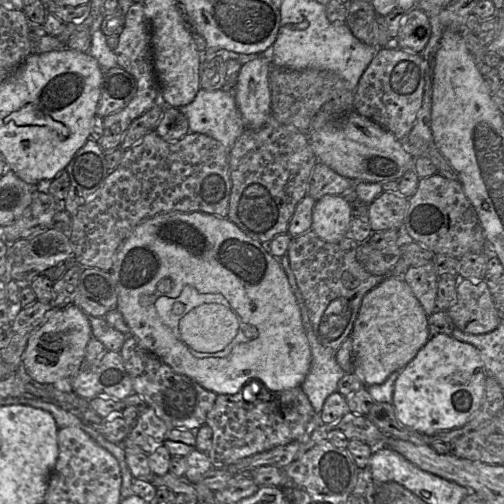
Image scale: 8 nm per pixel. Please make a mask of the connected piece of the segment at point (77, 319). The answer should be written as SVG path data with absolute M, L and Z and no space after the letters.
M75 304L52 308L41 325L31 334L22 355L23 371L41 384L70 380L84 365L86 347L92 338L88 316Z

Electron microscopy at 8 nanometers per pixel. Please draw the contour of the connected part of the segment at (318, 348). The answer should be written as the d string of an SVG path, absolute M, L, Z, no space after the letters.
M288 255L277 258L283 268L300 309L303 328L311 350L310 370L301 387L317 413L322 411L325 400L338 390L339 380L345 371L336 360L336 351L323 346L317 339L309 318L308 308L296 283Z

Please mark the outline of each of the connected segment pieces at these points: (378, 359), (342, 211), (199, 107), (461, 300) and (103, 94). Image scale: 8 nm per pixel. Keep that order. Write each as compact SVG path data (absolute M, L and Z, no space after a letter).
M387 275L363 298L352 333L353 373L363 386L382 384L429 340L428 315L403 276Z
M325 195L314 205L311 231L325 242L338 243L349 235L352 218L350 203L342 195Z
M200 89L190 104L178 107L177 109L188 119L189 133L199 133L209 136L220 142L227 152L230 152L245 130L233 93L222 90L206 91Z
M461 278L456 301L447 313L455 327L468 334L489 333L501 320L498 305L484 280Z
M122 67L103 70L97 116L104 118L122 110L135 96L136 91L135 78Z

